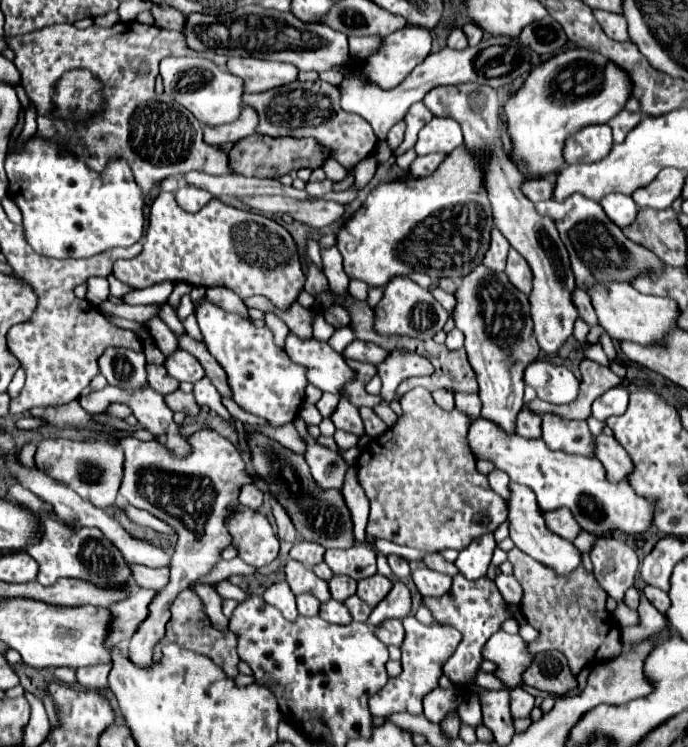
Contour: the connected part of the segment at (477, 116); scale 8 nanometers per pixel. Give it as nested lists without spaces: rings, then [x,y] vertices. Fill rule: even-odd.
[[[463,83],[463,85],[453,85],[453,87],[435,87],[429,91],[423,99],[425,107],[435,115],[435,117],[451,117],[455,119],[465,137],[467,147],[501,147],[497,143],[497,131],[499,131],[499,107],[501,107],[501,97],[499,91],[493,87],[485,87],[479,83]]]

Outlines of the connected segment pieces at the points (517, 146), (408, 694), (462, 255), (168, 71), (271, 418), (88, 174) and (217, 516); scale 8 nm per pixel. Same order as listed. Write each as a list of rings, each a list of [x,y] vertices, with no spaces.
[[[567,49],[567,51],[547,59],[545,63],[533,67],[533,71],[529,73],[523,87],[503,103],[503,111],[505,111],[507,123],[509,123],[509,133],[513,139],[515,159],[521,159],[525,163],[521,173],[523,175],[533,173],[533,175],[545,177],[549,173],[559,171],[565,163],[563,155],[561,155],[565,139],[569,135],[577,133],[585,125],[607,123],[625,107],[625,103],[631,97],[633,97],[633,83],[629,81],[629,75],[619,65],[615,65],[611,59],[599,55],[597,51]]]
[[[405,617],[403,627],[405,627],[405,639],[401,645],[403,671],[401,675],[389,679],[387,685],[369,699],[369,711],[375,717],[381,717],[381,713],[399,713],[399,711],[421,715],[423,695],[437,687],[437,679],[441,677],[441,667],[445,665],[445,659],[453,655],[453,651],[457,649],[457,643],[461,641],[461,633],[453,631],[453,627],[423,625],[415,617]]]
[[[461,145],[443,159],[433,175],[410,181],[383,183],[375,187],[365,199],[363,207],[337,233],[337,247],[343,255],[345,273],[353,279],[365,281],[369,287],[385,287],[389,279],[407,275],[411,271],[423,271],[431,277],[449,279],[461,279],[461,275],[467,275],[473,267],[479,265],[479,261],[483,261],[491,241],[493,213],[483,185],[489,161],[489,151],[473,151]]]
[[[165,57],[161,61],[161,79],[165,93],[171,95],[179,105],[189,109],[201,125],[223,125],[237,119],[241,113],[241,79],[229,75],[229,71],[217,67],[203,57]]]
[[[207,297],[195,303],[195,317],[203,335],[203,343],[227,375],[233,401],[243,411],[265,419],[271,427],[293,423],[305,397],[305,369],[293,363],[289,355],[275,345],[273,333],[267,327],[257,329],[251,319],[223,311]]]
[[[13,135],[5,159],[5,171],[9,179],[9,197],[19,205],[23,213],[25,239],[37,253],[45,257],[87,259],[113,247],[131,247],[143,235],[143,191],[135,183],[133,171],[123,159],[113,157],[109,159],[103,173],[95,173],[71,149],[57,143],[55,139],[43,139],[39,135],[33,135],[19,145],[17,135]]]
[[[205,429],[205,431],[197,431],[197,433],[189,435],[187,443],[191,445],[191,453],[187,457],[173,457],[171,451],[165,445],[161,445],[159,441],[139,441],[135,437],[119,439],[119,445],[125,451],[125,477],[123,477],[119,493],[127,499],[127,503],[131,503],[137,509],[149,511],[157,519],[171,525],[179,535],[175,555],[171,559],[171,581],[165,589],[161,589],[157,593],[157,599],[153,599],[153,607],[149,607],[149,619],[145,619],[145,623],[141,623],[141,627],[129,641],[129,659],[137,667],[149,667],[149,663],[153,659],[153,647],[165,639],[165,625],[171,619],[169,607],[171,607],[173,599],[177,597],[177,593],[183,591],[185,587],[189,587],[199,577],[207,575],[213,569],[213,565],[221,561],[221,551],[227,545],[231,545],[231,539],[233,539],[225,527],[225,521],[239,505],[237,497],[239,497],[241,487],[247,483],[253,483],[253,475],[247,471],[241,451],[233,443],[229,443],[225,437],[215,433],[213,429]]]

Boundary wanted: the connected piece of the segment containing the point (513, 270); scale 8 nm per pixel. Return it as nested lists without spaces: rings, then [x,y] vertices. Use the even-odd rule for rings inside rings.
[[[515,249],[509,251],[505,273],[509,275],[511,283],[513,283],[519,291],[523,291],[523,293],[527,293],[527,295],[531,293],[531,287],[533,287],[531,269],[529,269],[529,265],[525,263],[525,259],[523,259]]]

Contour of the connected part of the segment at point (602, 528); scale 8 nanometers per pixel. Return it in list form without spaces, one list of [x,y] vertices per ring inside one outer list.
[[[479,419],[469,429],[469,445],[477,459],[489,459],[495,467],[503,469],[511,481],[529,487],[541,511],[553,511],[567,507],[577,517],[581,531],[587,531],[595,537],[621,531],[629,537],[643,539],[643,535],[653,525],[655,503],[653,499],[641,497],[633,491],[627,481],[611,483],[607,479],[605,467],[593,457],[569,455],[565,451],[551,451],[541,439],[521,439],[519,435],[503,435],[497,431],[495,423]]]

